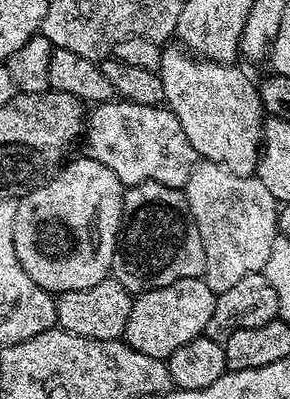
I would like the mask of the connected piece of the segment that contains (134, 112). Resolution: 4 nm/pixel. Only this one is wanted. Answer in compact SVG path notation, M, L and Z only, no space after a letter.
M123 99L103 101L87 114L82 141L83 144L88 144L87 156L102 163L102 167L110 167L110 171L114 171L114 175L118 175L118 179L126 187L153 181L166 187L183 190L186 179L190 177L190 171L194 171L198 160L190 139L186 139L186 131L182 131L182 123L178 123L171 109L155 105L139 105Z

